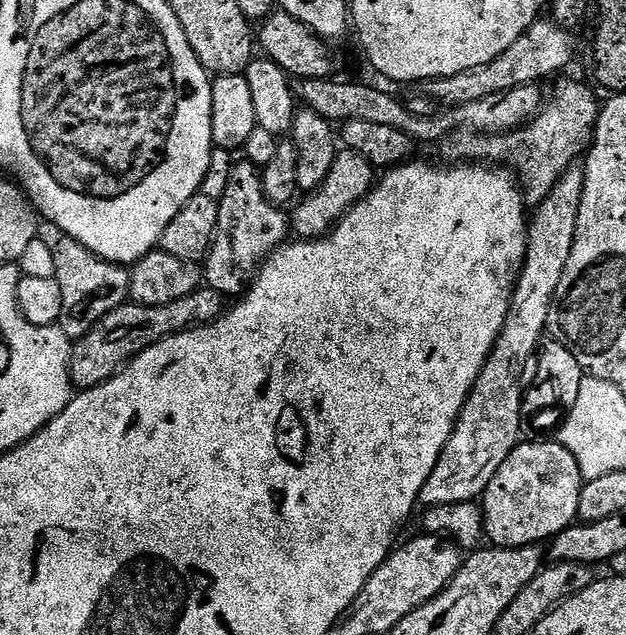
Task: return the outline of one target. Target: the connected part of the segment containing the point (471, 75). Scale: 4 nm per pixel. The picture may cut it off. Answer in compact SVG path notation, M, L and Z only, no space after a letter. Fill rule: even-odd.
M538 18L523 35L515 38L515 43L495 62L487 66L474 66L472 70L463 70L443 78L422 80L416 85L418 96L435 98L438 106L458 108L467 102L479 102L479 98L491 98L491 94L503 94L507 90L522 88L528 84L540 85L548 76L556 77L573 60L573 40L569 37L570 29L549 18Z

